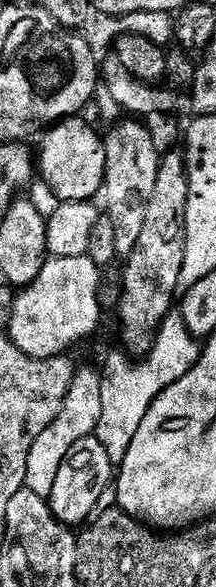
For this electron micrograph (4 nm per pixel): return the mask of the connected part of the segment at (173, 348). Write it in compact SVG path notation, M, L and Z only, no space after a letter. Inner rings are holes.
M170 311L165 317L163 325L152 339L153 348L141 362L133 362L119 352L111 353L105 366L101 368L102 411L99 424L94 430L94 437L105 436L107 418L115 416L117 412L123 412L123 408L129 408L135 404L139 408L147 408L149 400L154 400L160 392L169 388L171 384L182 379L183 376L194 367L200 358L200 343L186 326L180 311Z

